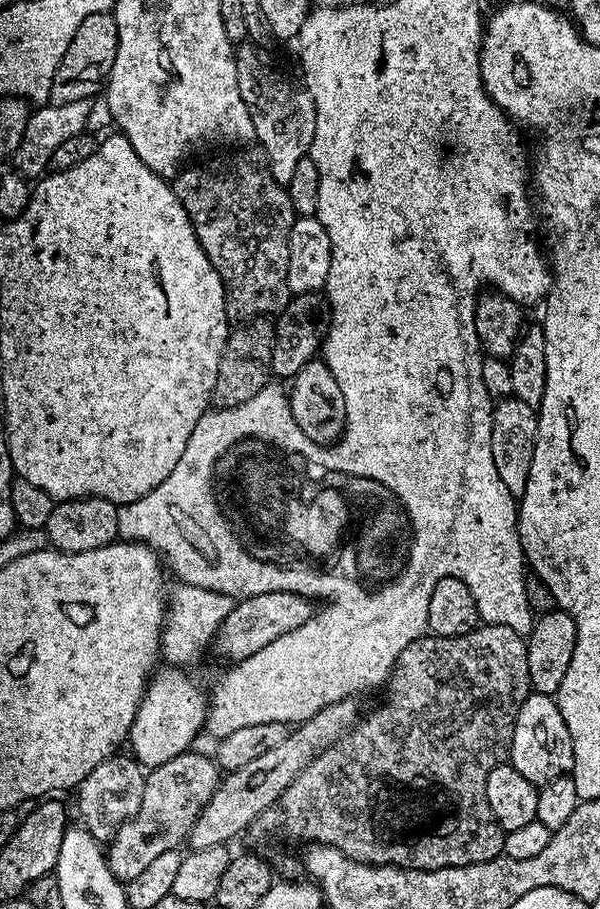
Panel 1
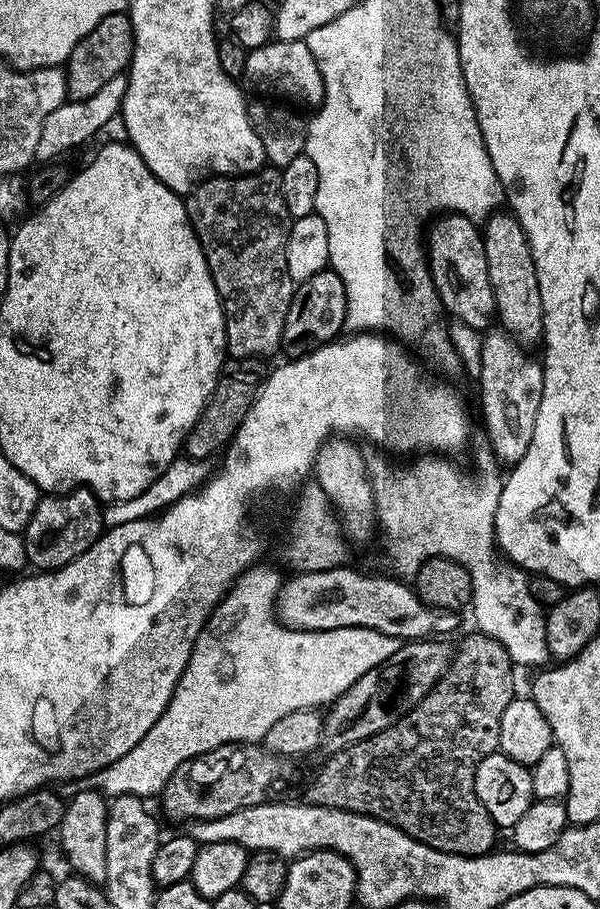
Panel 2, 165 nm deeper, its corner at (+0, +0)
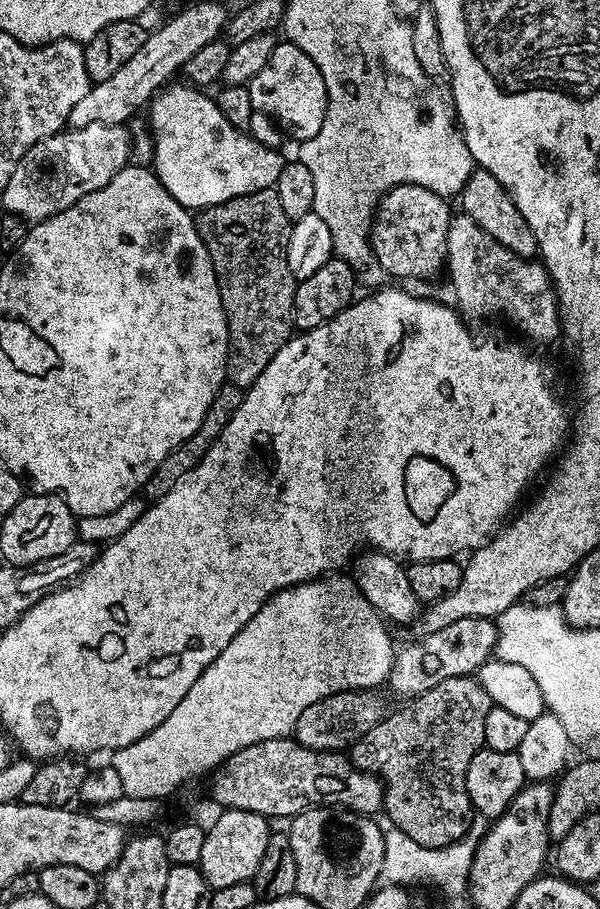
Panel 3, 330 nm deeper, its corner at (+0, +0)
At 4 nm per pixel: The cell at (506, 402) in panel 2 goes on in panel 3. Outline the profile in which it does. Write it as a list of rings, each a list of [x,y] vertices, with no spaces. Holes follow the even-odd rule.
[[[463,214],[453,215],[446,234],[446,250],[446,272],[452,275],[455,303],[469,321],[488,316],[491,312],[501,312],[510,323],[520,324],[521,330],[528,336],[536,336],[540,332],[541,338],[548,340],[551,336],[561,335],[556,289],[552,287],[548,271],[539,259],[506,250],[498,238],[486,234],[474,218]]]

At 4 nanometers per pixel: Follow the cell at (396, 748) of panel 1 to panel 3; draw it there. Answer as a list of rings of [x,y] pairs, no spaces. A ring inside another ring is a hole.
[[[472,676],[446,678],[422,695],[409,699],[405,708],[389,711],[362,738],[352,743],[350,759],[355,768],[375,774],[384,785],[383,815],[388,815],[391,827],[410,834],[418,846],[441,848],[461,840],[468,832],[474,819],[474,809],[466,790],[466,770],[470,758],[485,747],[486,714],[493,708],[486,690]]]

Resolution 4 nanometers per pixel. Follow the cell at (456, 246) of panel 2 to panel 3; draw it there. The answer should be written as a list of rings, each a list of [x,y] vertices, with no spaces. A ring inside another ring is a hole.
[[[400,184],[381,196],[372,218],[370,239],[372,253],[389,277],[413,276],[424,280],[442,272],[448,259],[446,234],[454,215],[448,204],[445,197],[417,184]]]

